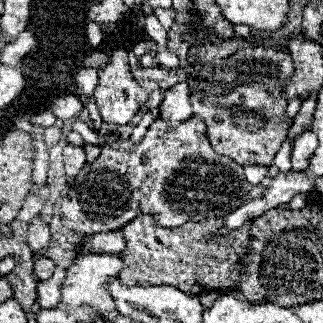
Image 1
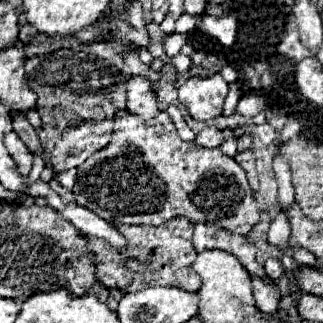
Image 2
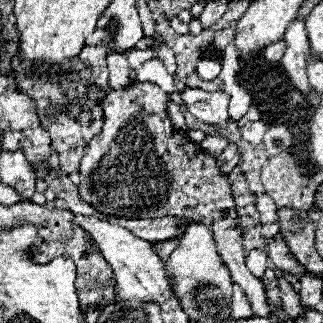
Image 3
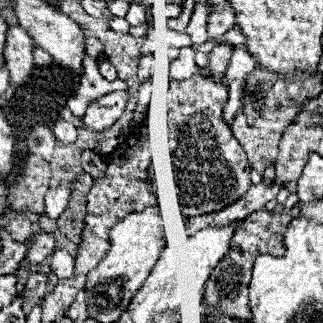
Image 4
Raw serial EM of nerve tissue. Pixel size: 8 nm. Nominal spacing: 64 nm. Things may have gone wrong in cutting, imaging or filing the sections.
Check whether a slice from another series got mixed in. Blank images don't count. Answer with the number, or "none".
none

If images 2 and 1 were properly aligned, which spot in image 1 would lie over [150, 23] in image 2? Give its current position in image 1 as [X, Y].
[172, 23]

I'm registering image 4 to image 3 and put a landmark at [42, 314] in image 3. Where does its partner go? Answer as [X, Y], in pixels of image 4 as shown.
[281, 314]

